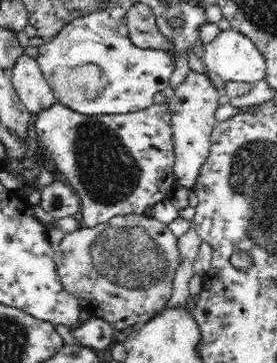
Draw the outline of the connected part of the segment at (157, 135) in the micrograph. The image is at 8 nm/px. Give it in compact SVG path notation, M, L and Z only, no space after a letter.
M54 102L52 105L41 109L36 114L34 129L36 129L38 137L41 139L41 144L45 148L45 151L50 160L54 159L54 165L56 165L56 173L66 179L68 183L76 189L76 192L81 198L81 209L79 216L82 217L82 227L96 227L96 225L104 224L113 219L116 216L125 216L128 214L145 214L146 209L150 209L156 203L171 199L177 188L176 177L173 173L174 165L174 152L173 152L173 131L171 128L171 109L167 103L152 104L146 109L135 111L134 113L119 113L105 115L88 115L78 113L78 111L64 105L60 102Z

